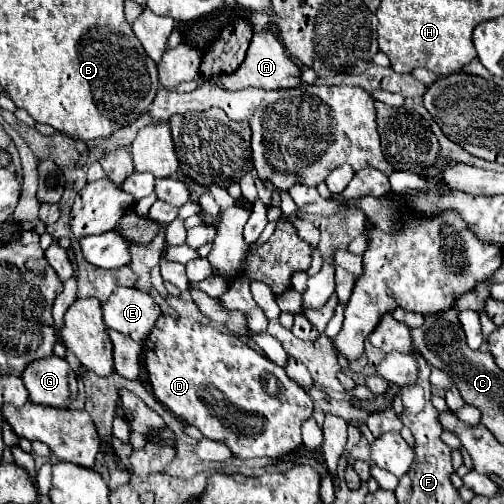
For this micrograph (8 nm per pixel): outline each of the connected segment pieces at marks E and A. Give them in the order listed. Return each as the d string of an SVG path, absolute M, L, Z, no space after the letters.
M117 288L103 304L105 326L129 336L139 345L151 332L155 318L161 316L159 304L137 288Z
M257 32L249 44L247 56L243 64L231 72L231 74L221 74L219 76L221 84L225 90L243 90L243 88L265 88L265 90L279 90L279 88L295 88L301 84L299 80L299 68L297 64L289 58L287 50L279 42L277 36L271 32Z

